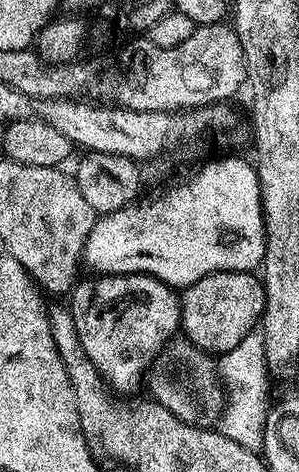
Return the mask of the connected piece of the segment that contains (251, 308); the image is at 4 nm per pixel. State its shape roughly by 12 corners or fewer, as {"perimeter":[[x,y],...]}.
{"perimeter":[[248,271],[200,277],[180,295],[202,351],[236,349],[259,326],[265,285]]}

